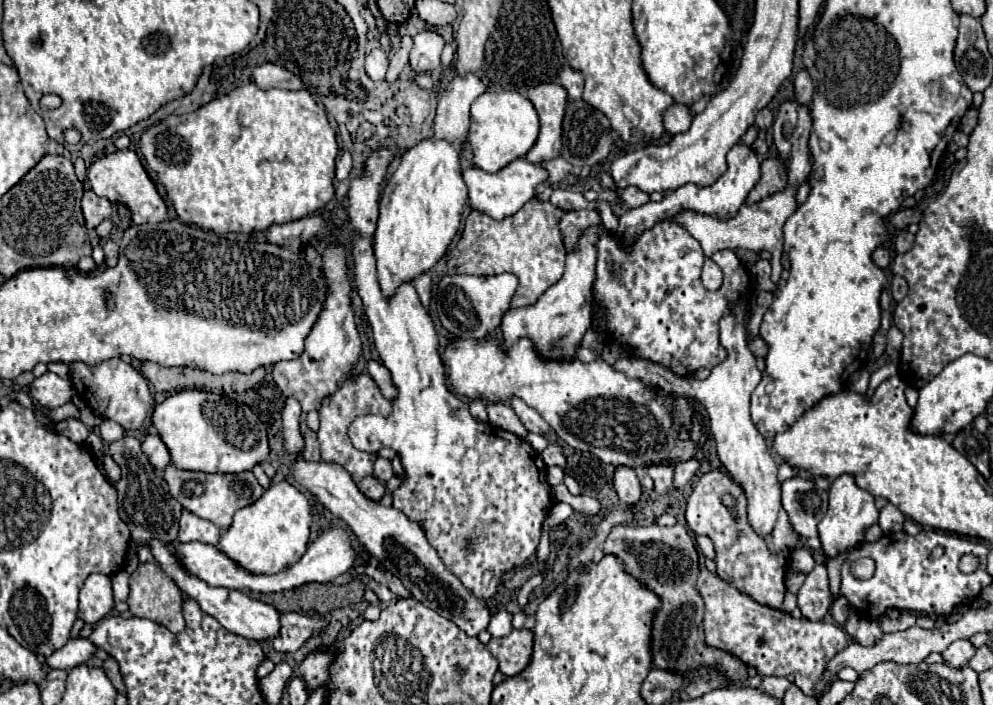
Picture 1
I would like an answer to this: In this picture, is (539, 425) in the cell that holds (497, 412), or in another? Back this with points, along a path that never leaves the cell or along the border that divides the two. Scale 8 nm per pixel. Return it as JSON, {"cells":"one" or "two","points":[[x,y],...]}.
{"cells":"two","points":[[507,402],[508,405],[510,405],[510,407],[514,409],[516,415],[520,418],[522,425],[524,425],[524,427],[529,432]]}

